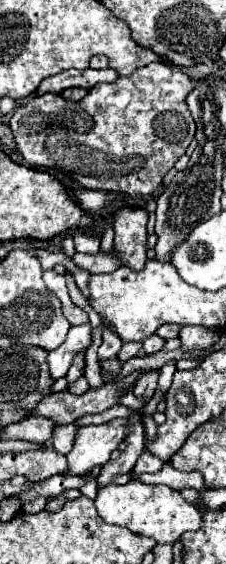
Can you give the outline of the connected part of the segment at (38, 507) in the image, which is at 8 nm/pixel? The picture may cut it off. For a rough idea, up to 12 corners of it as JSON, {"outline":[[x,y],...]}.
{"outline":[[41,496],[22,506],[24,514],[37,514],[44,510],[46,498]]}

